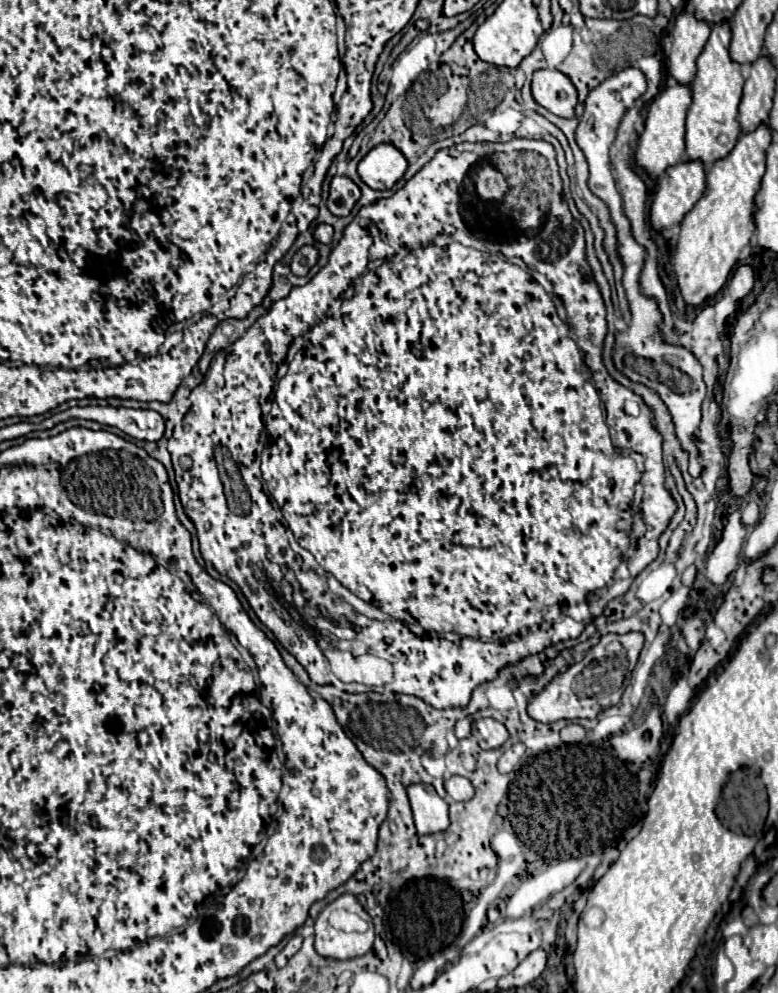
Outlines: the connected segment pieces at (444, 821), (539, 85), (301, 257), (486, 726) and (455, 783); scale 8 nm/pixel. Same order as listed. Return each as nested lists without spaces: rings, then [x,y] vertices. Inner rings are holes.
[[[413,783],[407,787],[415,827],[421,835],[437,833],[449,827],[447,801],[437,795],[437,791],[425,783]]]
[[[539,69],[533,73],[533,99],[557,117],[573,117],[577,105],[577,89],[563,73],[555,69]]]
[[[303,246],[295,255],[293,255],[293,261],[291,261],[291,271],[295,275],[307,275],[309,269],[313,265],[317,265],[319,261],[319,249],[315,246]]]
[[[477,719],[477,721],[473,721],[471,735],[477,739],[481,749],[497,749],[509,739],[509,733],[507,733],[505,725],[501,725],[495,719]]]
[[[453,775],[449,779],[445,779],[445,791],[455,799],[455,801],[467,801],[475,795],[473,791],[473,785],[469,779],[465,777],[459,777],[459,775]]]

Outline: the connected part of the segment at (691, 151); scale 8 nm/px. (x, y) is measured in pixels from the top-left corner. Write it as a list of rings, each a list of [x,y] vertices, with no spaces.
[[[731,23],[713,25],[711,37],[697,59],[697,77],[691,85],[693,103],[687,111],[685,153],[689,161],[701,161],[703,165],[713,165],[715,161],[727,157],[741,135],[741,127],[737,123],[737,107],[741,101],[743,77],[741,65],[731,61],[729,57],[729,41],[731,41]]]

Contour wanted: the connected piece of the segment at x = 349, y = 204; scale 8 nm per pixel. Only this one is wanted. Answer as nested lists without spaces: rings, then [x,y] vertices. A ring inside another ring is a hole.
[[[335,175],[331,181],[327,207],[333,215],[349,215],[355,203],[359,201],[359,197],[361,197],[361,189],[349,177]]]

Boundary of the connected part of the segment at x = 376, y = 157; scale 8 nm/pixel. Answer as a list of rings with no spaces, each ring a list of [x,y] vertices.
[[[383,143],[383,145],[373,147],[365,155],[365,159],[359,163],[357,171],[359,171],[359,177],[371,189],[383,191],[383,189],[391,189],[405,175],[407,159],[397,147]]]

